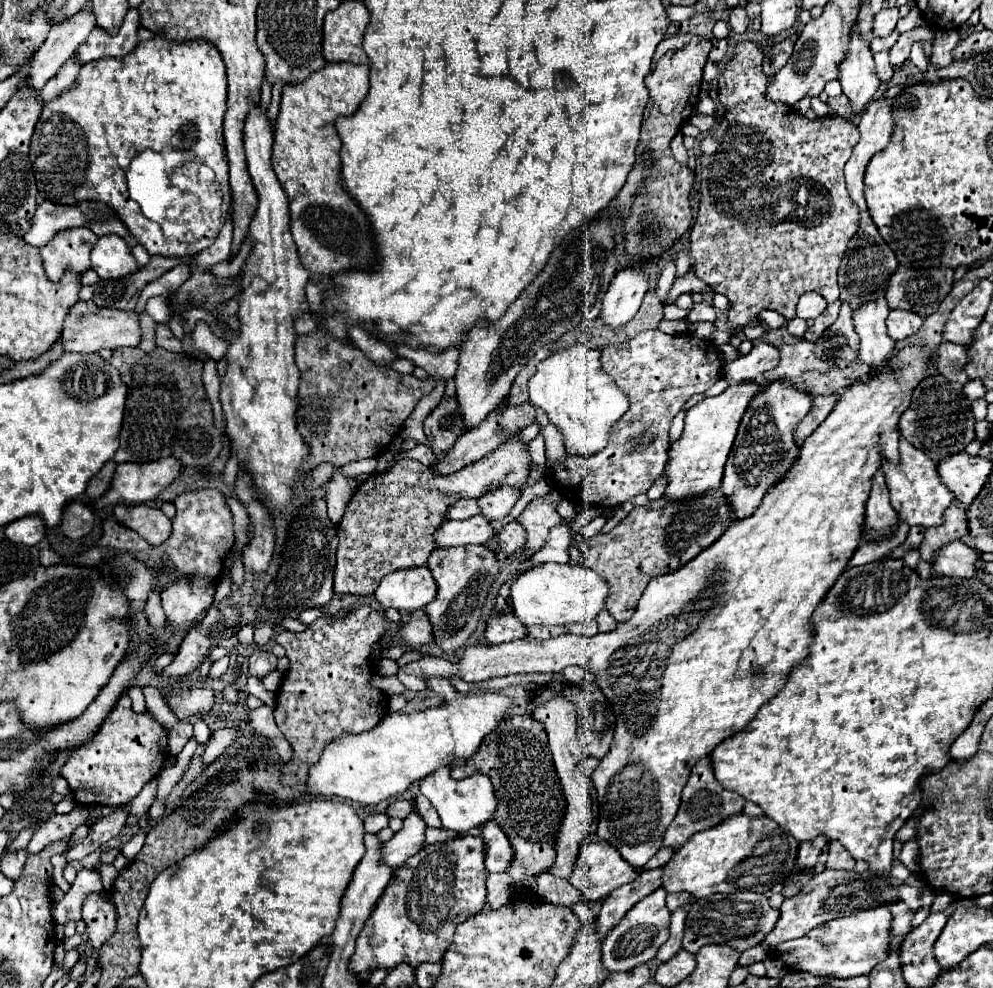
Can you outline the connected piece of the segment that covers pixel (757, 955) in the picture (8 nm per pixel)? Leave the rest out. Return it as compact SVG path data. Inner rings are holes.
M757 945L745 952L742 952L739 958L739 964L751 965L756 962L764 961L768 957L761 945Z

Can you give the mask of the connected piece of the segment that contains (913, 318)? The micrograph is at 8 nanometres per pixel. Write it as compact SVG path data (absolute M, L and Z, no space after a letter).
M891 310L887 316L887 334L893 340L903 340L919 332L923 318L909 310Z

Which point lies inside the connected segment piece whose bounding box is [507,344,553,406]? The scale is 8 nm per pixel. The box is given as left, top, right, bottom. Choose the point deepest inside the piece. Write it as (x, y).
(518, 395)

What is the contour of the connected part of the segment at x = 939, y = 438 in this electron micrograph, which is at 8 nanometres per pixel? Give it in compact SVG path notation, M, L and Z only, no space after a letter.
M929 374L919 382L913 390L913 398L905 414L899 420L899 432L907 438L915 448L923 450L933 462L939 462L947 454L961 452L967 442L973 440L975 420L971 416L971 402L963 394L963 386L957 382L949 382L941 374Z

